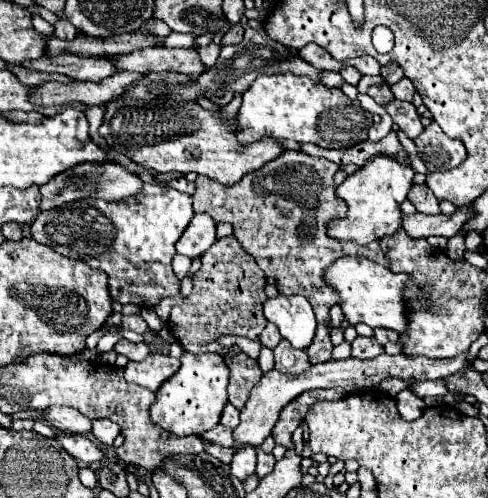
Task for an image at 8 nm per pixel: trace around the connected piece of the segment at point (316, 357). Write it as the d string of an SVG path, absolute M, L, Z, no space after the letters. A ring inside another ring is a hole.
M319 323L317 325L317 335L313 339L313 343L307 347L307 353L311 353L311 361L315 363L323 363L323 361L329 361L331 359L331 349L333 349L333 343L331 343L331 325L329 323Z

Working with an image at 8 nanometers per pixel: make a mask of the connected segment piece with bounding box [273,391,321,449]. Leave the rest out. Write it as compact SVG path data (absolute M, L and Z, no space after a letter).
M307 391L307 393L299 395L299 397L295 397L295 401L291 401L291 405L283 407L281 417L279 417L279 421L277 421L275 429L273 429L273 439L275 439L275 443L277 443L277 445L283 445L285 449L295 449L295 445L293 445L293 441L291 441L291 435L293 435L293 431L301 425L301 421L305 419L307 411L309 411L315 403L319 403L319 401L321 401L319 395Z

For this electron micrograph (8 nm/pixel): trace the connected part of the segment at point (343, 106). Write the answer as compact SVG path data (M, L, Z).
M285 73L257 77L251 83L247 93L243 93L237 123L237 139L243 145L263 137L273 137L339 149L365 141L373 117L359 105L359 101L349 99L339 87L327 87L323 83L313 83L309 77Z

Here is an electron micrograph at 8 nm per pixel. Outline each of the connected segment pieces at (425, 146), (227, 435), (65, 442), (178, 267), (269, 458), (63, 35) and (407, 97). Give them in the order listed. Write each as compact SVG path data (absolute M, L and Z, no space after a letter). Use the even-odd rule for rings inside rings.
M431 121L431 125L425 127L425 131L415 139L415 145L429 173L453 169L467 157L465 145L459 139L447 137L435 121Z
M221 423L215 425L213 429L209 429L207 433L203 433L201 437L207 439L207 441L211 441L211 443L219 443L219 445L223 445L223 447L233 447L233 445L235 445L233 429L225 427L225 425L221 425Z
M57 435L57 441L69 455L85 465L101 461L105 457L105 453L87 435Z
M175 255L173 257L173 271L177 273L177 277L185 277L187 275L187 271L189 271L189 267L191 267L191 259L187 259L187 257L183 257L183 255Z
M257 449L257 469L255 469L255 475L259 479L263 479L265 475L269 475L273 471L273 465L275 465L275 457L271 453L263 453L261 449Z
M59 15L59 23L55 23L55 37L63 41L73 41L77 37L77 29L65 19L65 15Z
M403 77L399 83L391 85L391 93L395 95L395 99L401 99L401 101L411 101L411 99L413 99L413 93L415 93L415 87L413 87L411 79Z

